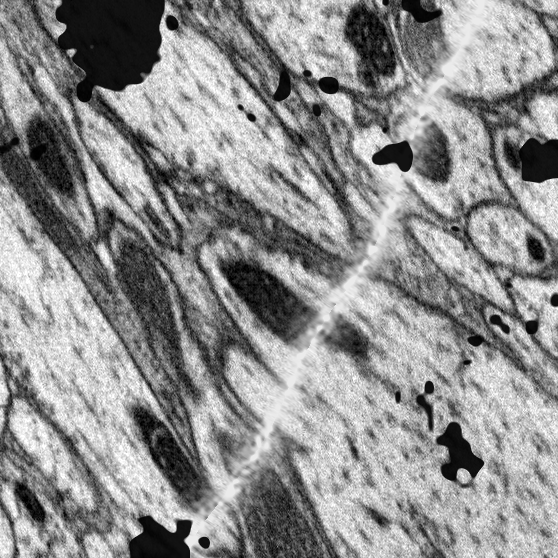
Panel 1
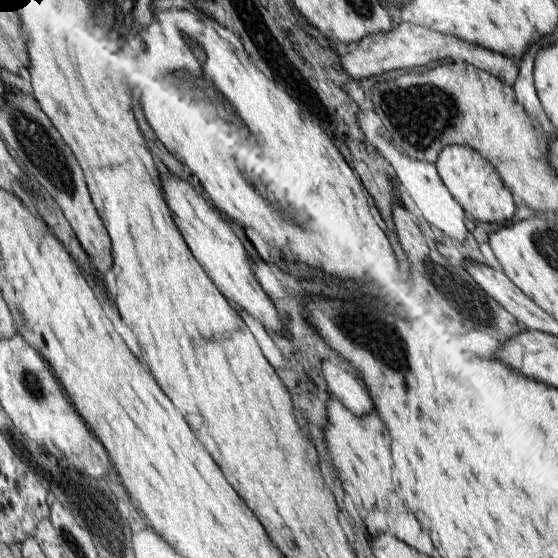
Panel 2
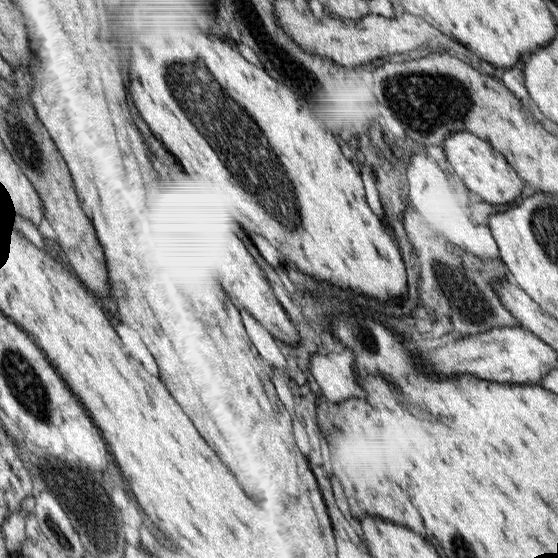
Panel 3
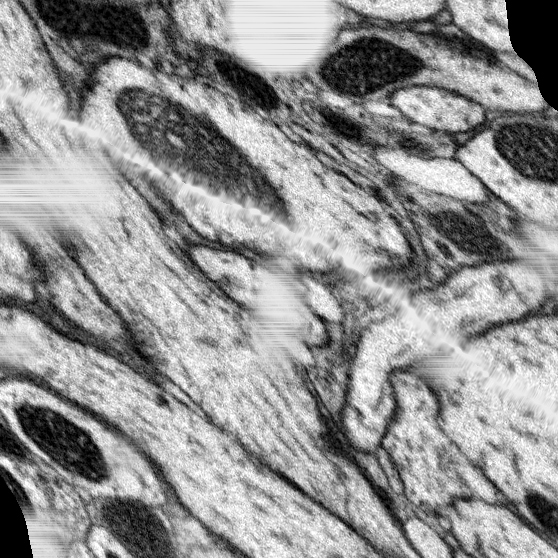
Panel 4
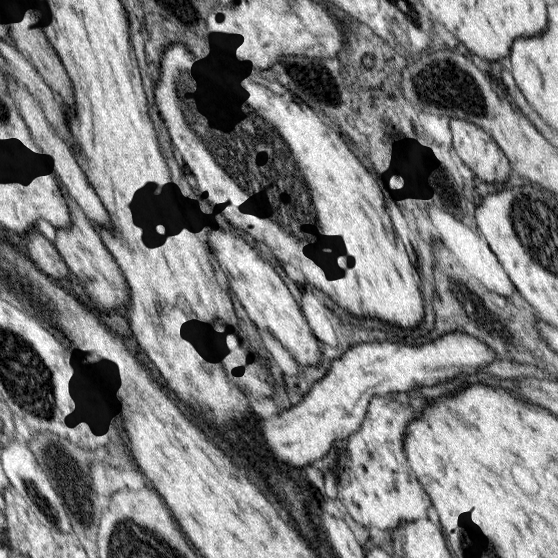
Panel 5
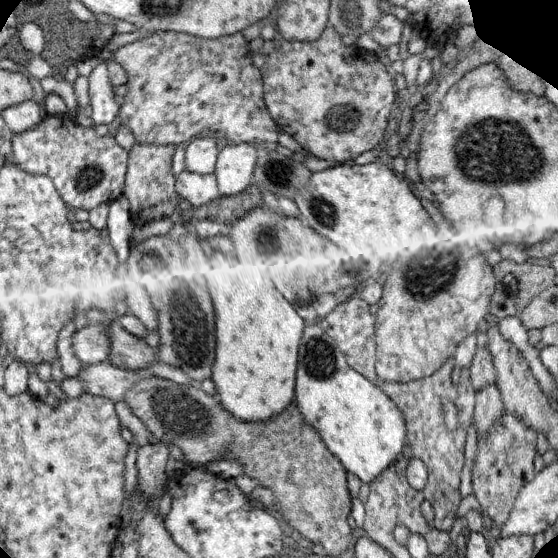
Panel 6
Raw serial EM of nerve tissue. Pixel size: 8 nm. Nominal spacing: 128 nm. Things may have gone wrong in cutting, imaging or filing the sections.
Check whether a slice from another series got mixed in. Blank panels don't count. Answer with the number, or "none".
6

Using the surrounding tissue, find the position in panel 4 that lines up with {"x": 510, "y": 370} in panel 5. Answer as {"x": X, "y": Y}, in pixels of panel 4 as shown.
{"x": 532, "y": 290}

